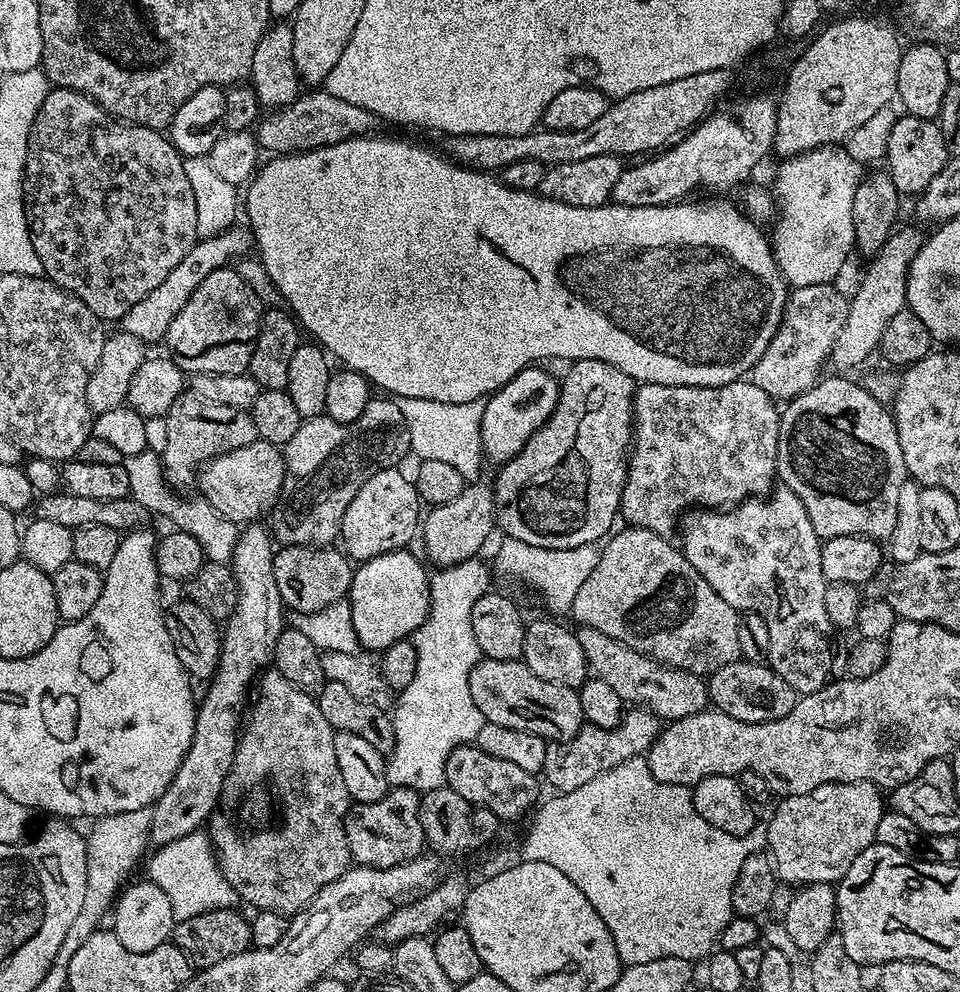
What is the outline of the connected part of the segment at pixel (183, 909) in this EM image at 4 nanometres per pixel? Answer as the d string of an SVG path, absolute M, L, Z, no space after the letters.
M207 831L191 832L184 838L159 845L155 851L146 860L147 879L162 890L166 890L166 898L170 898L173 921L194 918L194 914L210 910L231 908L237 903L238 897L234 886L230 886L230 882L226 880L218 866Z

